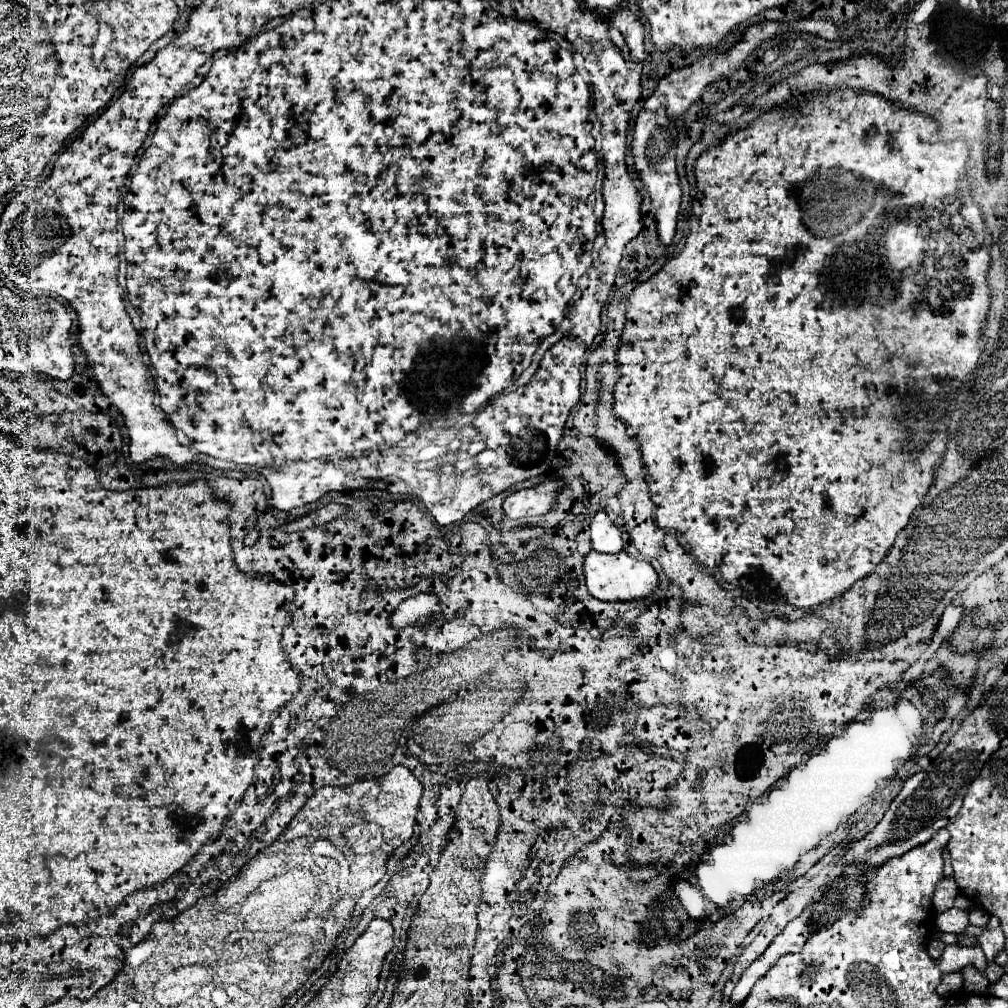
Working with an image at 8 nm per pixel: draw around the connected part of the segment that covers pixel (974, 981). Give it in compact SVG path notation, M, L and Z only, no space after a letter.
M967 965L962 969L964 991L968 994L983 994L986 992L989 981L974 965Z

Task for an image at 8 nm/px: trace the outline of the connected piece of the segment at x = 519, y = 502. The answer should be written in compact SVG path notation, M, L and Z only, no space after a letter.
M546 480L538 486L514 492L504 500L504 514L508 518L548 514L556 502L558 492L560 492L560 484L556 480Z

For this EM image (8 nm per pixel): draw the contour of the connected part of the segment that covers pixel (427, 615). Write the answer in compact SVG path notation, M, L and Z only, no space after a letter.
M418 594L416 598L404 600L400 608L390 616L390 622L394 628L404 628L412 624L424 628L436 612L440 612L438 598L434 594Z

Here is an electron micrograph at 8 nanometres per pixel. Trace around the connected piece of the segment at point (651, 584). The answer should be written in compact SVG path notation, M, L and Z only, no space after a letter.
M590 550L584 558L584 576L588 584L588 592L604 602L632 602L640 600L652 594L652 590L658 586L658 576L650 562L636 560L628 556L624 550L616 554L602 554L596 550Z

